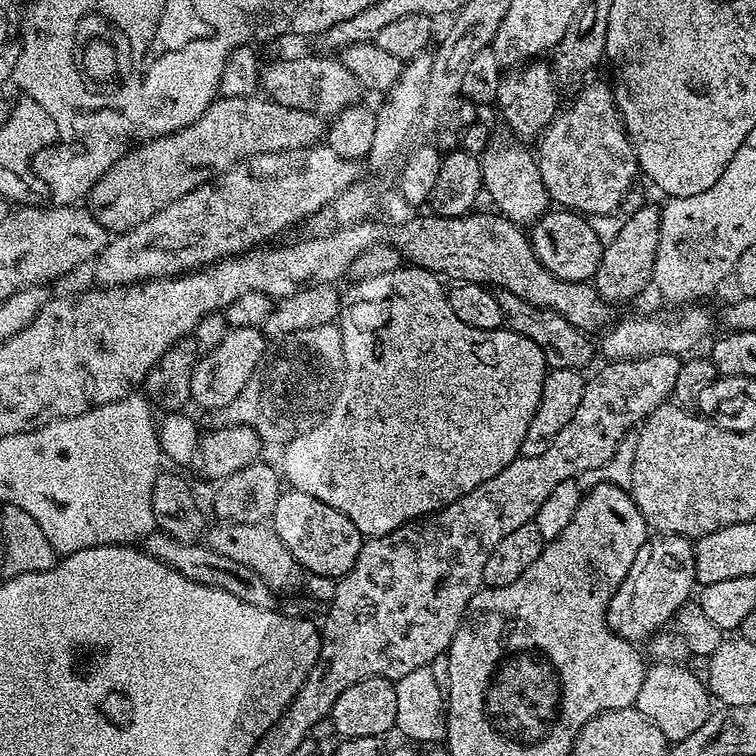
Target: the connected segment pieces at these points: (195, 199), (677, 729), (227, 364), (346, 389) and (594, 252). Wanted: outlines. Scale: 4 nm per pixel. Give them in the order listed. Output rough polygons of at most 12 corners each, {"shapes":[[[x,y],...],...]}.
{"shapes":[[[327,146],[273,180],[229,168],[94,257],[106,288],[271,241],[358,179]],[[652,662],[634,707],[670,742],[714,711],[705,681]],[[229,328],[190,378],[191,403],[230,406],[262,358],[258,328]],[[435,272],[343,289],[344,381],[282,448],[364,538],[520,455],[549,371]],[[549,210],[534,254],[563,280],[591,281],[605,245],[587,215]]]}

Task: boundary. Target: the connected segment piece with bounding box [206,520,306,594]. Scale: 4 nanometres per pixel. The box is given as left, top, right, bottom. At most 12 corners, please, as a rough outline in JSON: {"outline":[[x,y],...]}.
{"outline":[[220,520],[208,547],[250,566],[278,594],[306,573],[267,523]]}

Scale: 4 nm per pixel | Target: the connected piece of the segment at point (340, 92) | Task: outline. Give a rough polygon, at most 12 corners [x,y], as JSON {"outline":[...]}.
{"outline":[[343,59],[263,65],[265,97],[331,118],[361,99]]}

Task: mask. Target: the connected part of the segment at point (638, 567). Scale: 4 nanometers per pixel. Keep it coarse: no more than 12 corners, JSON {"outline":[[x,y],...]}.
{"outline":[[656,532],[608,603],[618,636],[647,641],[697,587],[694,544]]}

